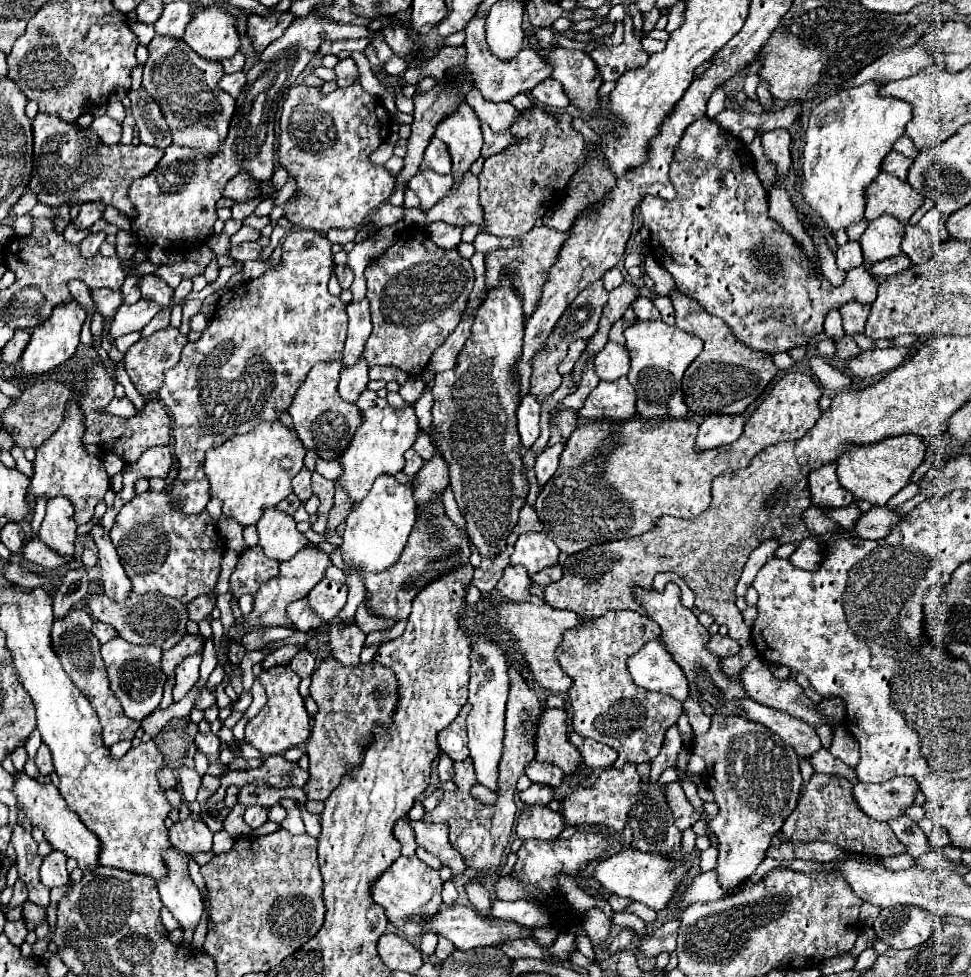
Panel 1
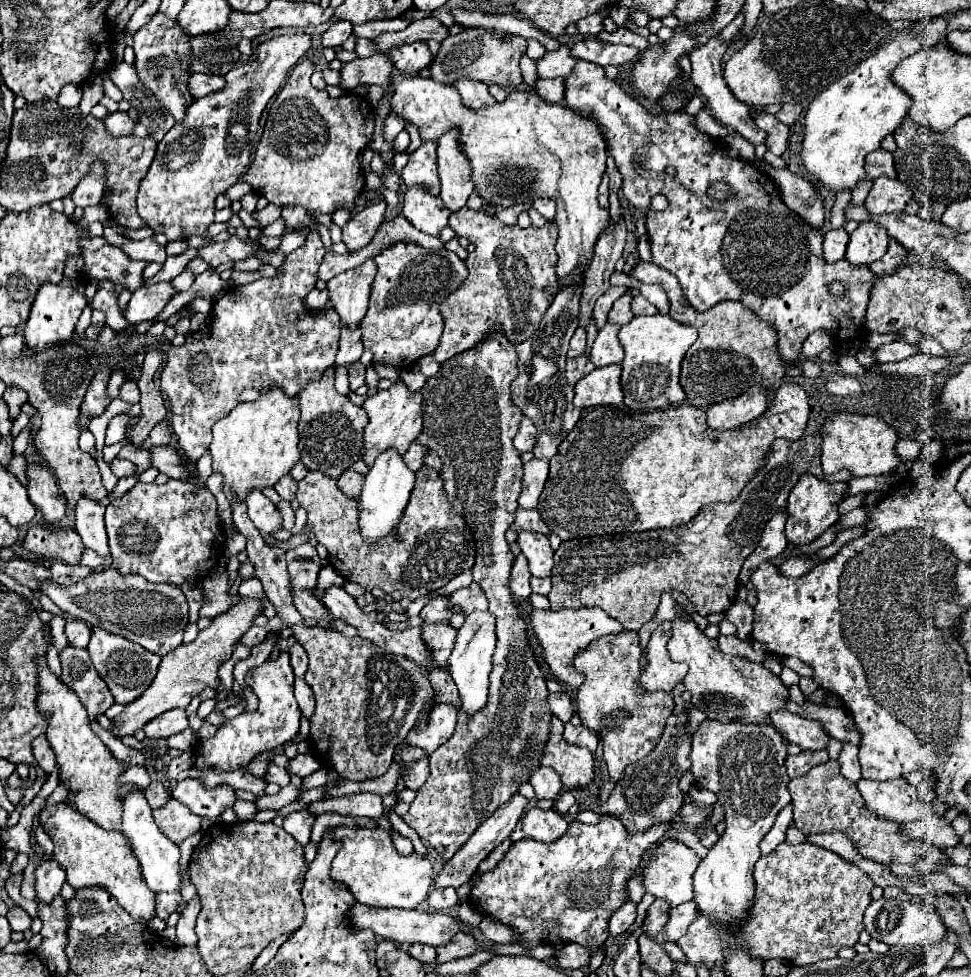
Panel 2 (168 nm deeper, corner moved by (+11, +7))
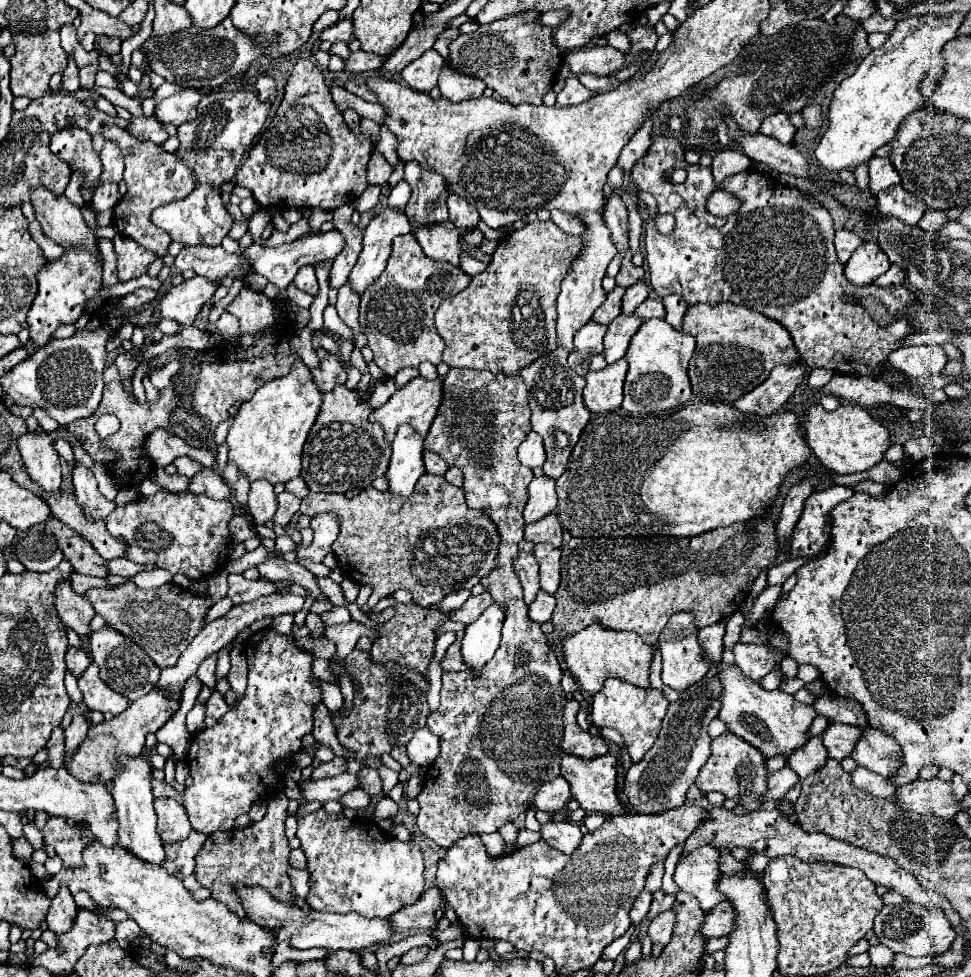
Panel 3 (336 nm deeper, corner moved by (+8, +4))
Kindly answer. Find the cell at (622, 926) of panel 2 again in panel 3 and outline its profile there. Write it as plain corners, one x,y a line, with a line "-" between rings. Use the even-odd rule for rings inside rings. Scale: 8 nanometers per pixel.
642,891
642,893
636,897
636,901
634,901
632,909
630,909
630,919
632,919
634,927
638,927
640,921
646,917
646,913
648,913
648,909
650,909
650,903
652,903
652,893
648,893
648,891

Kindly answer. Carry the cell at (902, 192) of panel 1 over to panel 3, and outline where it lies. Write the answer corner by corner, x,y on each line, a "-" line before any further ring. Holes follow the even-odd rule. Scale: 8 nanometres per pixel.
894,185
876,193
876,211
884,217
896,217
906,225
918,225
924,209
924,201
906,191
902,185

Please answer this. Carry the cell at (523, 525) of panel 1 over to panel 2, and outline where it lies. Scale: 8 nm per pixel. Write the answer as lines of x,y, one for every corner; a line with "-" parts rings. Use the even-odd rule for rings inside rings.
517,510
517,518
513,522
513,526
509,528
509,534
507,534
507,540
513,544
517,542
517,536
521,530
531,530
531,532
539,532
539,534
545,534
549,536
551,530
545,526
543,518
539,518
539,512
537,510

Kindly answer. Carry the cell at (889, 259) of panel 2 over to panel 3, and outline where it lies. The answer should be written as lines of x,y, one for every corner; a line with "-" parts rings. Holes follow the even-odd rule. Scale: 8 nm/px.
890,265
890,269
882,273
874,283
880,287
886,287
886,285
900,285
902,281
904,281
904,269
898,265

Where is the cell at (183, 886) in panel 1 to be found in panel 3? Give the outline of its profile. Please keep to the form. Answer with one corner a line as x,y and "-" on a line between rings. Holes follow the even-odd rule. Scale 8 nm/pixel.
122,757
124,763
122,773
114,777
114,805
118,809
118,841
120,845
136,855
138,859
152,863
152,865
164,865
164,845
160,841
160,835
156,831
156,811
154,811
154,795
150,791
150,765
144,757

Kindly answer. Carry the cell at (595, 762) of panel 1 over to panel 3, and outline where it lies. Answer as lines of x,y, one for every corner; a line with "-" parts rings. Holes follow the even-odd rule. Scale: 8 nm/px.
570,699
564,709
564,739
562,747
566,753
578,755
578,757
598,757
608,753
608,745
600,735
590,735
582,731
576,723
576,713
580,709
580,703
576,699

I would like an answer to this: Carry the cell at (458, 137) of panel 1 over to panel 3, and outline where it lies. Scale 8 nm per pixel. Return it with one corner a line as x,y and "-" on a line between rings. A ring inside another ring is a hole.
448,193
448,213
450,213
450,221
460,229
460,227
476,227
476,223
480,221
480,215
476,211
474,205
470,205
468,201
464,201
464,197
456,197
456,193

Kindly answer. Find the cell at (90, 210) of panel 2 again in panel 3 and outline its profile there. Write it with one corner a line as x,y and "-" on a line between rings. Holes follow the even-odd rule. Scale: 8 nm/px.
104,183
96,189
90,207
94,209
94,213
100,213
102,209
112,209
118,203
118,199
120,199
118,185
116,183

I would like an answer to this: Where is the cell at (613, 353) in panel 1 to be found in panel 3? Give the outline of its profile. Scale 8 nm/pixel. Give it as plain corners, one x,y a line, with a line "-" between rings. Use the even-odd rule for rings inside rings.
618,315
610,325
608,331
604,335
604,359
606,363
616,363
618,359
622,359
626,355
628,343
632,339
632,335
636,333
636,329
642,325
644,321
638,319
636,315
624,317

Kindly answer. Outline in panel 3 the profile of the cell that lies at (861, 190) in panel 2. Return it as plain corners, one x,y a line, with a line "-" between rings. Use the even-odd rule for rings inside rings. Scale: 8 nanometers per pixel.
867,163
860,164
855,170
854,175
856,177
856,186
861,191
869,190
869,176

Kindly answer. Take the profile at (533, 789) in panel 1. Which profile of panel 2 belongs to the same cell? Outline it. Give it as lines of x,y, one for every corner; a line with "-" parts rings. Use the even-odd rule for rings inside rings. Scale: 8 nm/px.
515,794
515,796
511,798
511,802
507,802
505,806
501,806
501,810
497,810
493,816
489,816
489,818
481,824
481,828
475,830
475,834
469,838
469,842
465,842
465,846
461,846
461,848
457,850
457,854
455,854
455,856
443,866
443,870
435,876
435,888
449,888
449,886
459,888
461,884
469,882
469,880
473,878
473,874
477,872
479,862
485,860
485,858
491,854
491,850
493,850
495,846
499,846
503,840
509,838
509,834
513,832
515,824
517,824
519,818
523,816
525,806
527,806
527,800
525,800
521,794

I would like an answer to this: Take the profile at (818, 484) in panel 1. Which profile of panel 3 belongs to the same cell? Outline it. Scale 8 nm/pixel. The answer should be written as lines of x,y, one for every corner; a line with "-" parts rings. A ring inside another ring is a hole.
834,485
828,489
814,491
806,499
804,511
802,511
802,515
794,527
792,539
790,539
790,555
792,557
818,555
826,547
826,543
830,539
830,529
832,529
830,511
838,503
852,497
852,493
854,493
852,487

